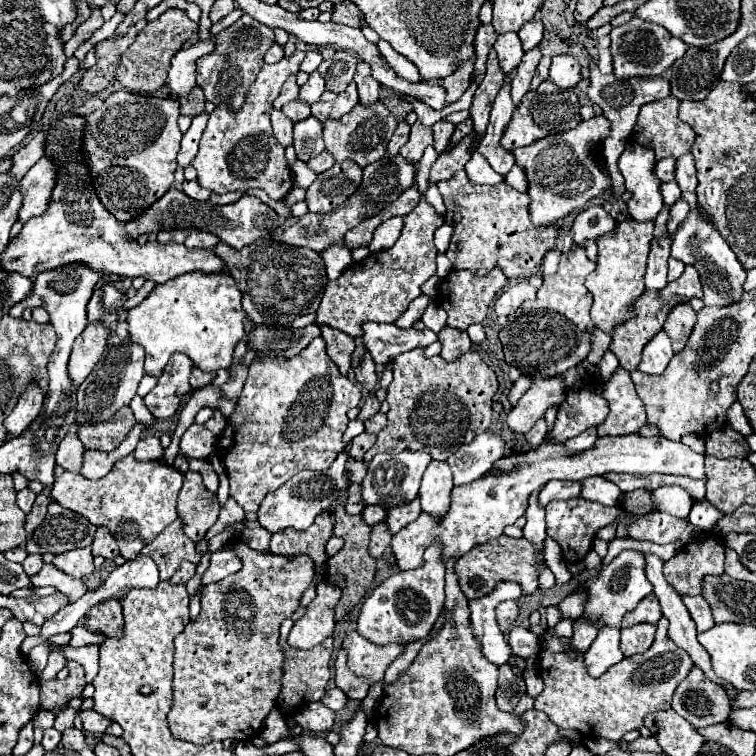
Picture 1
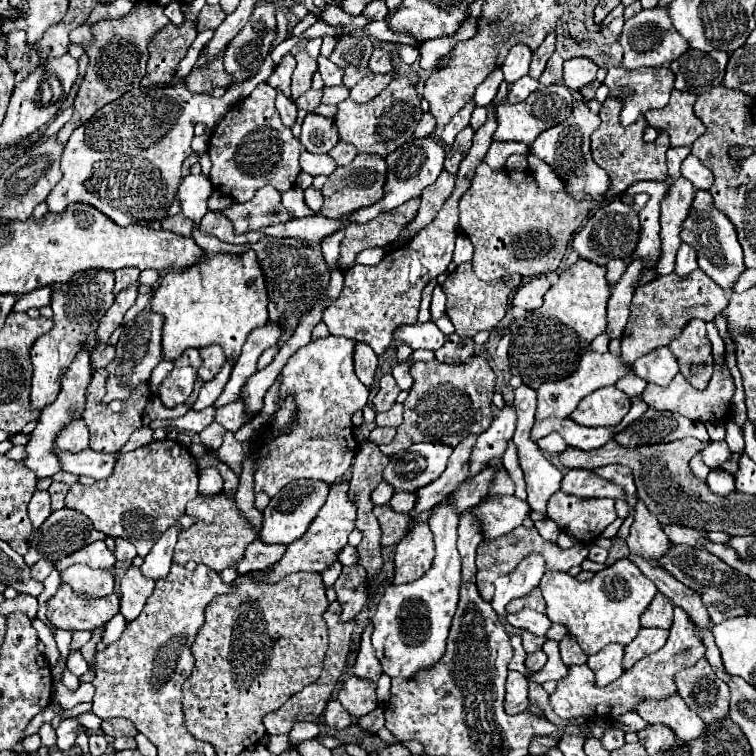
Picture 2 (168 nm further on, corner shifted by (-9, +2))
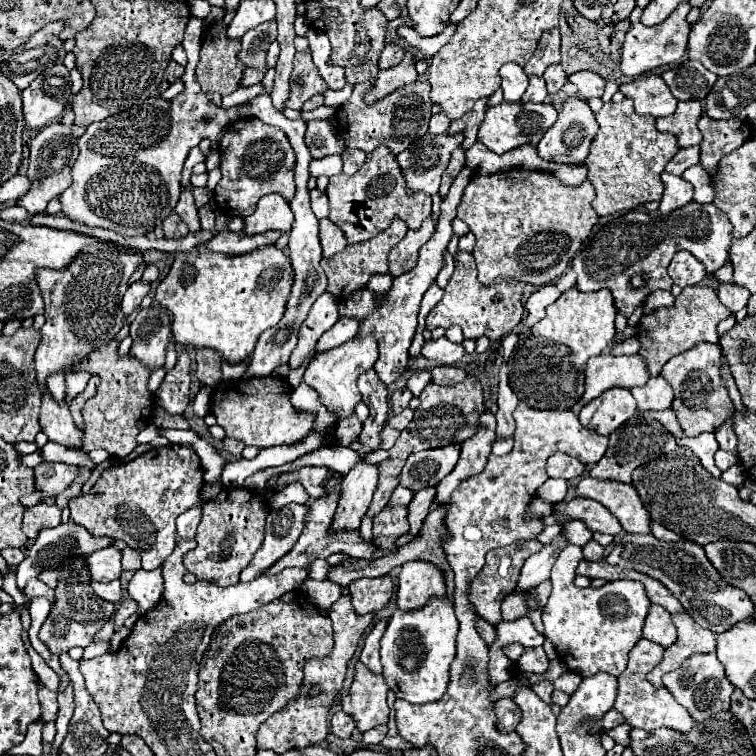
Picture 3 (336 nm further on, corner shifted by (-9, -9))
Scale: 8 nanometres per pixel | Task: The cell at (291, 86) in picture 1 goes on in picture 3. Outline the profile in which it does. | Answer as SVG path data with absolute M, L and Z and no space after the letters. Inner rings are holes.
M305 49L301 53L295 53L293 59L293 71L291 71L291 81L289 81L289 99L285 101L285 107L289 109L303 109L303 103L311 99L317 93L325 93L329 87L321 79L317 65L311 59L311 51Z

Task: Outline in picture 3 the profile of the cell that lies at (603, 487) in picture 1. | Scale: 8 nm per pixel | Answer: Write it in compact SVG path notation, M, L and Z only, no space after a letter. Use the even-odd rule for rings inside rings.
M627 533L609 553L607 563L621 569L635 569L657 581L661 581L685 607L685 611L705 629L723 633L735 623L753 617L753 603L745 591L727 585L721 575L713 569L701 545L693 541L659 541L653 535L631 535Z

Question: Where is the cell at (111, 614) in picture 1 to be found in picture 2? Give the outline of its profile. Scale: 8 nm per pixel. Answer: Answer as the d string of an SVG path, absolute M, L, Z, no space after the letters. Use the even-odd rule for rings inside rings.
M61 584L57 594L47 600L47 618L55 628L95 630L119 614L119 596L87 598L71 592L67 584Z

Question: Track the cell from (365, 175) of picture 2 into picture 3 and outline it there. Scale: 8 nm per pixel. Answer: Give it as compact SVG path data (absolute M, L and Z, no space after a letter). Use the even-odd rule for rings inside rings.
M379 145L373 153L369 153L365 165L355 175L339 173L331 177L325 193L331 207L329 219L345 233L345 239L351 245L375 237L387 229L395 217L403 219L409 229L419 229L423 219L431 215L431 197L421 191L409 191L405 175L401 175L401 167L397 167L395 155L385 145Z

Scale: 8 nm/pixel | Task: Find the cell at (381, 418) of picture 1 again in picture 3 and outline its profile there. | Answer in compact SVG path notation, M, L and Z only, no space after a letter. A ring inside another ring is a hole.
M405 409L403 413L393 415L393 417L387 421L387 425L393 427L393 429L397 429L397 431L403 431L403 429L409 425L411 419L413 419L413 409Z

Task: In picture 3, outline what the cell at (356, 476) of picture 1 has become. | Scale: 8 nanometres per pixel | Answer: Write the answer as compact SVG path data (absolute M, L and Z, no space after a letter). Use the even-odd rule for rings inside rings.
M387 459L387 461L379 463L379 485L377 485L373 503L367 511L369 517L375 517L385 507L385 503L389 503L393 489L399 485L399 475L401 475L403 465L405 465L405 461L401 461L401 459Z

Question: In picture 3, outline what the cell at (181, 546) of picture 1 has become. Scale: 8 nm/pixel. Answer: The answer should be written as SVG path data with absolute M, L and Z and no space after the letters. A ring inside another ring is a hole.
M225 487L215 499L203 505L203 517L195 535L197 547L185 555L185 569L199 581L209 581L219 587L239 583L239 573L261 547L265 517L269 513L267 507L267 501L261 501L257 491L247 487Z

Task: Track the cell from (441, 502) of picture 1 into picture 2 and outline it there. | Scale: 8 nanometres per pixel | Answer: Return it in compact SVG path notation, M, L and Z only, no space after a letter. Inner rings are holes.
M449 498L441 500L431 510L429 526L435 536L435 558L431 568L413 582L389 584L373 616L371 642L383 672L391 678L413 676L421 668L435 664L445 654L445 640L451 626L451 618L459 600L461 584L461 556L457 552L457 526L461 512L453 512Z

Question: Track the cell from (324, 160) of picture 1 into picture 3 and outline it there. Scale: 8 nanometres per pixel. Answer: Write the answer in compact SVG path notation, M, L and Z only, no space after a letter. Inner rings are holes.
M345 149L343 151L343 161L345 161L343 171L349 173L349 175L357 173L359 167L365 163L365 159L367 159L367 155L363 151L359 151L359 149Z

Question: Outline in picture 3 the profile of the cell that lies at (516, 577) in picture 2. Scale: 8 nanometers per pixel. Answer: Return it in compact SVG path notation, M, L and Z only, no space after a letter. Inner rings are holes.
M561 529L561 533L551 543L547 543L539 553L531 555L525 561L523 571L521 571L521 579L519 579L519 585L515 591L527 591L531 587L537 587L541 581L549 579L549 573L551 573L551 567L553 567L557 555L569 545L563 531L565 529Z

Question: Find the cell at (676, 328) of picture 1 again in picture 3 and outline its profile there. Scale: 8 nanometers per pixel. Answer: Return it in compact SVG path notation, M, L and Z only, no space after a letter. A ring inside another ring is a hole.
M699 343L689 351L673 357L661 369L661 377L675 391L675 399L671 409L675 411L681 429L687 437L697 437L701 433L717 431L731 415L735 413L735 405L727 393L725 381L721 377L721 347L713 343Z

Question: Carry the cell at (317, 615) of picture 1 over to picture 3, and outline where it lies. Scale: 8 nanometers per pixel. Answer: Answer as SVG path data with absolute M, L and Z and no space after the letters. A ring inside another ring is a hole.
M389 575L377 579L357 579L347 589L357 615L377 613L383 609L393 595L393 579Z

